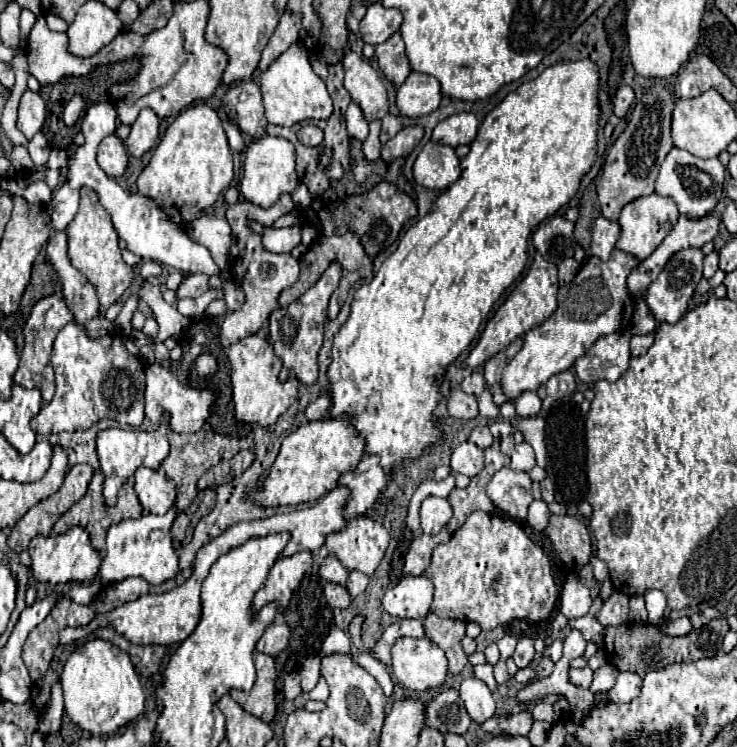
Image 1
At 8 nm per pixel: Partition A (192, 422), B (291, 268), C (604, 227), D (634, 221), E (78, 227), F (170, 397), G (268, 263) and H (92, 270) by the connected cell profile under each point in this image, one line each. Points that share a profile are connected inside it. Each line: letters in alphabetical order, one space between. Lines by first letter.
A F
B G
C
D
E H

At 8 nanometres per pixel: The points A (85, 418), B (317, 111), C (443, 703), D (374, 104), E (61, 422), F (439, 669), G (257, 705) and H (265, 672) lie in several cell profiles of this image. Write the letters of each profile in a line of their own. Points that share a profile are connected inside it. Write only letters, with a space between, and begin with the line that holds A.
A E
B
C
D
F
G H

